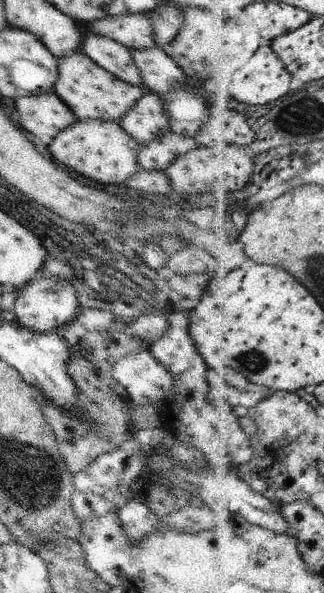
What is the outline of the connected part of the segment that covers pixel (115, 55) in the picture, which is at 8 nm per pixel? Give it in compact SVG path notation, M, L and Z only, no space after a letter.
M93 33L88 34L80 46L80 52L121 81L144 87L140 69L134 62L132 50L127 46Z

